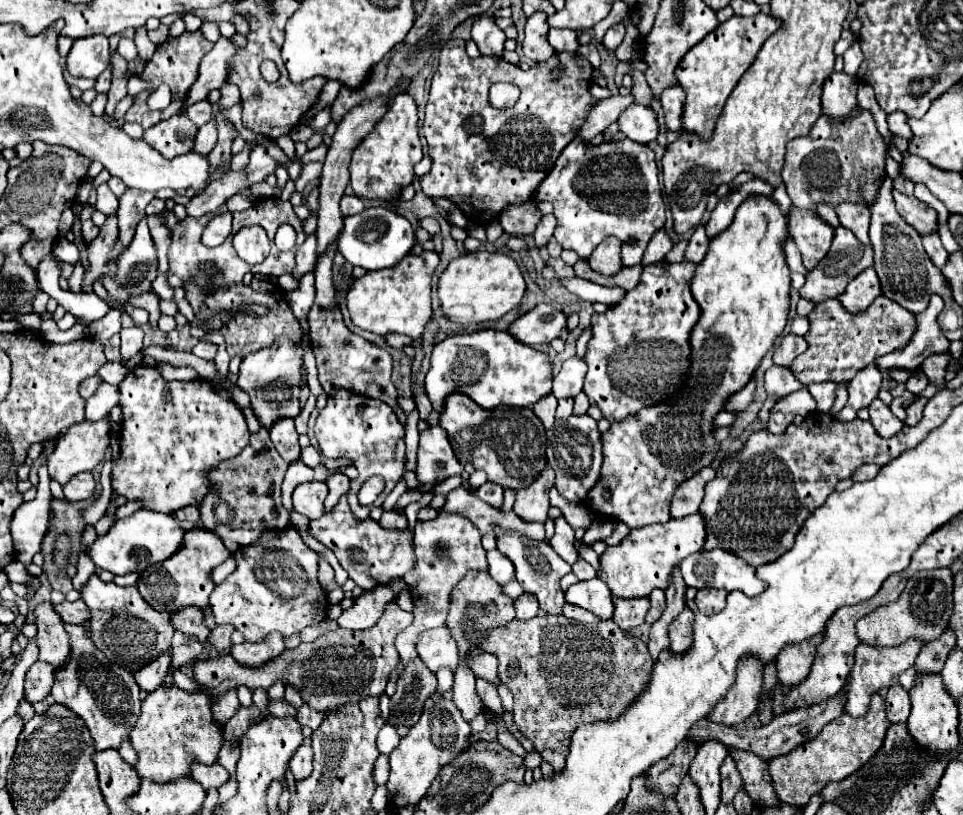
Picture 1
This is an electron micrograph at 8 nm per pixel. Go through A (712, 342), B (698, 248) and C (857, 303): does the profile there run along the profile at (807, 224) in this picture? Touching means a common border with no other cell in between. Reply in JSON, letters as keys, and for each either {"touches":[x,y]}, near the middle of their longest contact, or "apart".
{"A":{"touches":[787,226]},"B":"apart","C":"apart"}

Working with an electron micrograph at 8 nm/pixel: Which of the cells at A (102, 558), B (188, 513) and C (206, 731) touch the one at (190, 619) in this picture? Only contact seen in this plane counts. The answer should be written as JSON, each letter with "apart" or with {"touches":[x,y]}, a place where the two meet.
{"A":"apart","B":"apart","C":"apart"}

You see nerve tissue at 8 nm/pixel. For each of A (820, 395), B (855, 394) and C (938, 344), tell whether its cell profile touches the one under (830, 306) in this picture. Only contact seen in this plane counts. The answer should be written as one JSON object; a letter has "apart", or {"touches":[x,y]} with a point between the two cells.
{"A":{"touches":[828,381]},"B":{"touches":[861,369]},"C":{"touches":[904,346]}}

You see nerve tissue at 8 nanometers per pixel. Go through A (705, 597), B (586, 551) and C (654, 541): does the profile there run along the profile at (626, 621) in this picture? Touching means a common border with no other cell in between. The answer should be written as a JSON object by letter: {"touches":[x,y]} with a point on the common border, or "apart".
{"A":"apart","B":"apart","C":{"touches":[631,598]}}

